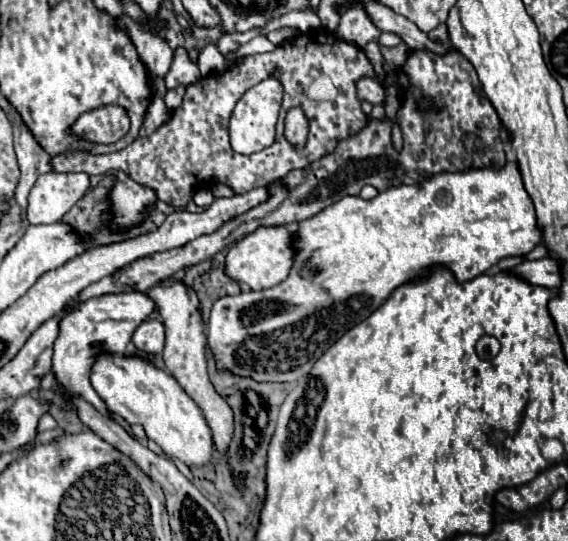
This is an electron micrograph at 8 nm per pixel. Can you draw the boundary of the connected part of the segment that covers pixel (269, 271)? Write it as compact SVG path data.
M271 226L271 228L257 228L253 234L247 234L239 242L233 244L233 248L227 252L225 258L225 274L239 282L249 286L249 290L265 290L271 286L277 286L287 278L293 262L293 236L295 232L289 232L285 226Z

